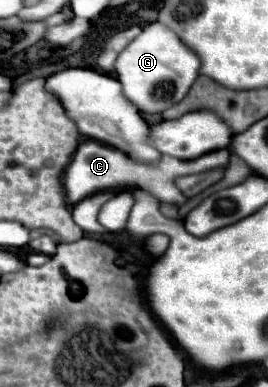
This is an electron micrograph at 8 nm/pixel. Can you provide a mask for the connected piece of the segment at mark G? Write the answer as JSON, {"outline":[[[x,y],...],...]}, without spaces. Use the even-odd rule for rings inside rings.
{"outline":[[[159,22],[147,24],[143,32],[131,40],[115,60],[115,72],[123,86],[123,94],[143,114],[161,114],[163,110],[183,100],[193,80],[197,78],[197,70],[199,58],[189,48],[185,48],[175,32]]]}

